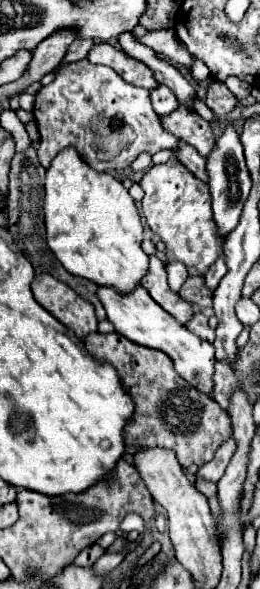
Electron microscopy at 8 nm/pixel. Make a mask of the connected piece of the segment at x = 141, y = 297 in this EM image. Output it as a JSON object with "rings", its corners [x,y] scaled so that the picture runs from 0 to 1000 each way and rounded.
{"rings":[[[531,486],[508,499],[454,499],[446,492],[423,489],[377,489],[377,506],[392,509],[415,543],[438,550],[454,567],[477,567],[492,577],[538,584],[538,587],[569,587],[569,591],[600,591],[638,598],[662,615],[669,615],[669,628],[723,645],[723,652],[738,652],[754,662],[800,669],[800,676],[815,676],[815,635],[823,635],[823,587],[777,574],[762,574],[754,567],[738,567],[708,550],[677,547],[646,530],[631,530],[585,506],[577,499]]]}

